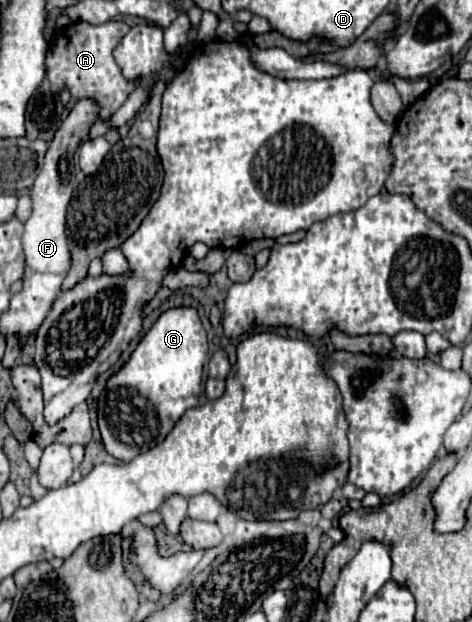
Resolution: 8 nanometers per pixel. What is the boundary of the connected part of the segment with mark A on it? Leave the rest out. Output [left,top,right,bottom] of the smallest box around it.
[46,20,136,120]

